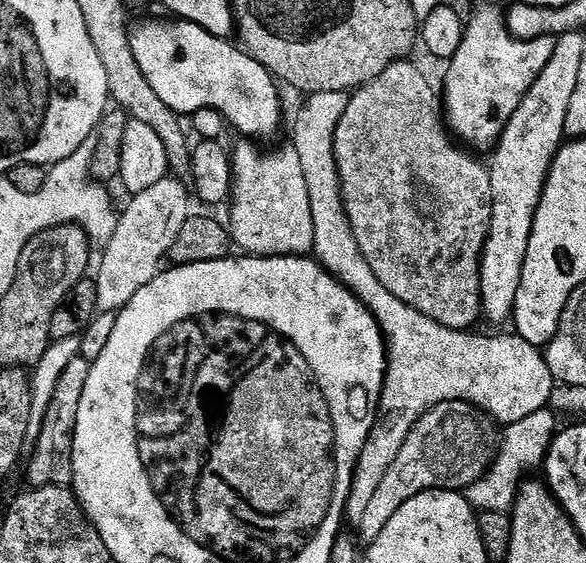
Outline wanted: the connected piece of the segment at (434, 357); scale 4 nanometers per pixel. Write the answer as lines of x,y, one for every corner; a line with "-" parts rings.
328,94
313,100
316,101
312,106
303,105
292,126
292,143
300,159
304,182
308,184
314,231
313,255
373,314
382,327
386,342
386,380
382,384
378,413
373,426
365,433
366,441
358,452
354,477
346,492
344,520
347,525
357,526
380,482
384,482
384,474
388,474
392,462
396,462
400,446
404,446
408,434
425,412
444,402
463,400
481,408
499,425
507,426
521,419
534,418
542,407
545,409
556,381
543,353
535,345
526,344
517,334
473,336
475,333
470,330
445,328
405,305
377,281
353,237
352,226
342,205
341,182
335,161
335,130
350,96

